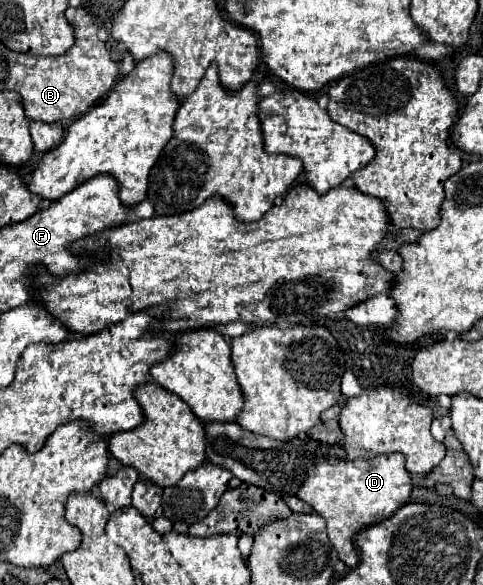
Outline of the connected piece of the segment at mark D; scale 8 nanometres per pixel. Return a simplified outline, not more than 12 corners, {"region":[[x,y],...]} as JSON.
{"region":[[403,453],[317,463],[297,497],[349,569],[413,493]]}

